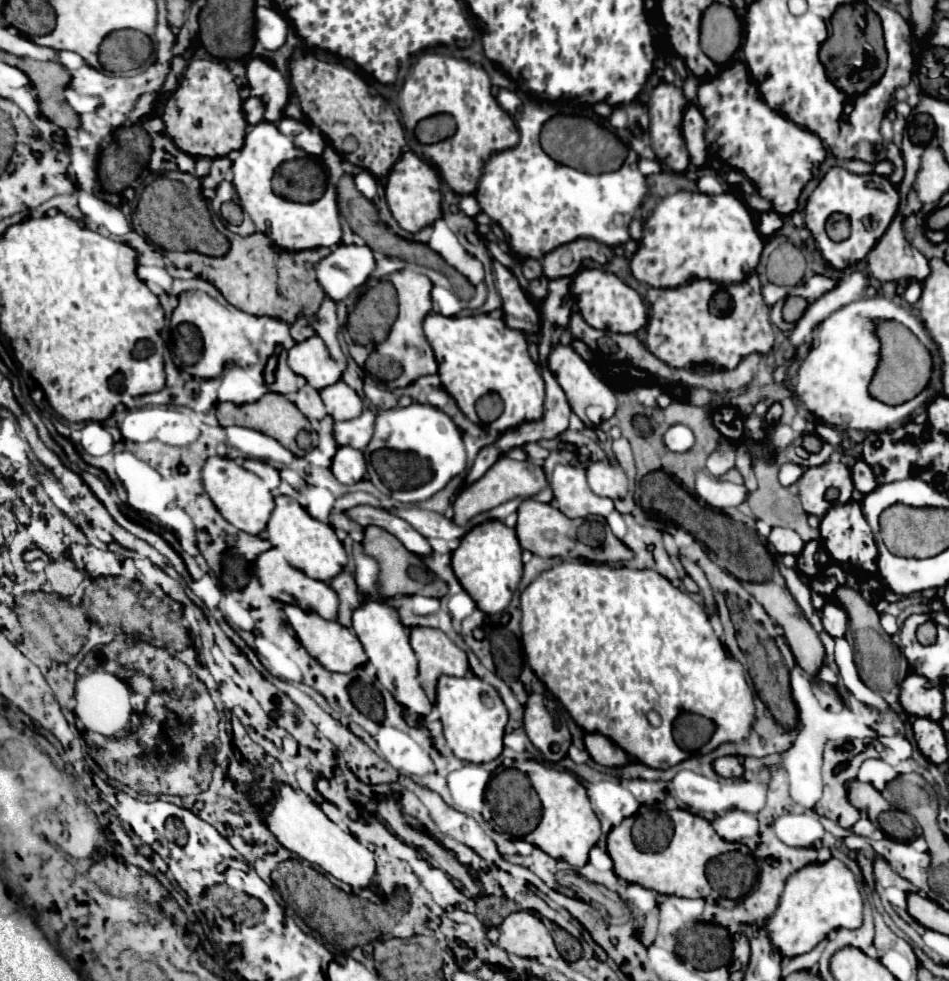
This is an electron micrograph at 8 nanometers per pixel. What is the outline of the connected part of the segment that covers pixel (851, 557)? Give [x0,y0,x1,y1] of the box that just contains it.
[819,500,877,572]

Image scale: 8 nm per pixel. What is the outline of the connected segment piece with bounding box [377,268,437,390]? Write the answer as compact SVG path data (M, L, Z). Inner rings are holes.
M409 268L399 270L399 272L393 272L389 276L389 280L397 288L399 316L397 316L395 324L391 326L391 332L389 332L387 340L377 346L377 352L391 356L395 362L399 362L403 366L403 374L397 380L393 380L393 382L387 384L389 390L395 390L395 388L409 386L419 376L437 374L437 360L435 360L433 350L431 350L429 342L425 340L425 334L423 334L423 328L421 328L423 318L431 312L431 288L433 288L433 284L431 284L431 280L427 276L423 276L419 272L413 272Z

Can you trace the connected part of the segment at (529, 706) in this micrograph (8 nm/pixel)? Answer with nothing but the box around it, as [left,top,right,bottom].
[523,694,569,762]

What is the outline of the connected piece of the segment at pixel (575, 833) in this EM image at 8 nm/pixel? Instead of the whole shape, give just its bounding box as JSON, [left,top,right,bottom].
[513,760,601,868]

